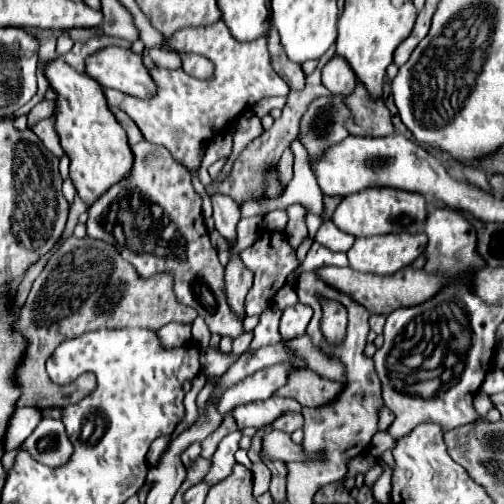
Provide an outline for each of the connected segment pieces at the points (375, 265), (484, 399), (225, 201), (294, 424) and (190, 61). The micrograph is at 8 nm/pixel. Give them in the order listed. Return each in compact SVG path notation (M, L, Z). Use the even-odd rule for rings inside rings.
M388 233L374 237L358 237L348 253L350 267L362 273L392 275L408 267L428 245L426 233Z
M478 393L478 395L474 397L474 411L478 411L480 419L484 419L484 415L488 413L488 409L492 409L492 403L490 403L488 395L484 395L484 393Z
M214 193L210 195L213 213L212 218L215 223L215 229L230 241L230 245L234 245L236 241L236 223L240 219L240 209L238 203L222 193Z
M288 411L288 413L280 415L280 417L272 423L272 427L274 427L274 429L282 429L282 431L286 431L286 433L292 433L294 429L300 429L300 427L302 427L302 415Z
M178 53L182 59L182 67L188 75L196 77L196 79L210 79L210 75L214 73L214 63L210 63L206 57L202 55L182 55Z

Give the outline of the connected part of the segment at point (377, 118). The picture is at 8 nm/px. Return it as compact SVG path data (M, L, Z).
M356 85L354 93L346 97L346 105L350 107L354 119L348 123L348 131L352 135L362 137L386 137L394 133L392 115L382 99L370 99L370 93Z

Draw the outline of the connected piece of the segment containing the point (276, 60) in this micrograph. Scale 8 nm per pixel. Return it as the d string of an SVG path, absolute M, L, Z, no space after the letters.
M272 27L268 33L268 49L270 49L270 59L272 59L274 71L290 85L290 89L302 89L304 87L304 71L298 63L286 59L286 51L282 51L282 43L278 39L276 27Z

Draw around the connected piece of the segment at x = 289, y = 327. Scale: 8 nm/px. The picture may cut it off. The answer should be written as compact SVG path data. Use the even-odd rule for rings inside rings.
M302 303L286 307L280 319L282 339L298 339L298 335L304 335L310 319L312 319L312 307Z

